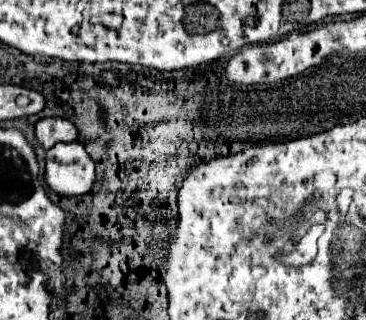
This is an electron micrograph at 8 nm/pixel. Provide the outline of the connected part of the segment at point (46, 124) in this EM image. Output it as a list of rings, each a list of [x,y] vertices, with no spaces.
[[[61,117],[41,119],[35,125],[37,141],[45,149],[51,149],[55,143],[61,143],[61,141],[75,141],[77,139],[77,133],[79,133],[77,127],[69,119],[61,119]]]

